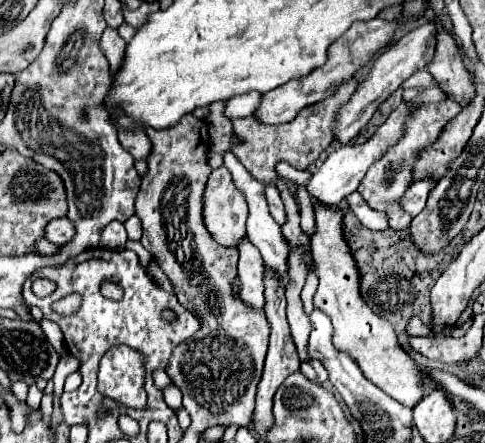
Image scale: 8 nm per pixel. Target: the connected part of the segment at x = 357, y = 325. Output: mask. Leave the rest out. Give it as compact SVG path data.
M317 207L315 209L315 233L311 237L311 255L315 261L319 287L315 291L313 303L319 311L329 315L333 323L333 343L339 351L347 351L359 369L371 383L375 383L383 393L397 399L401 405L413 407L423 395L437 389L409 353L399 345L393 325L375 315L373 309L361 297L361 275L355 259L351 257L351 249L343 239L343 211L339 207Z

